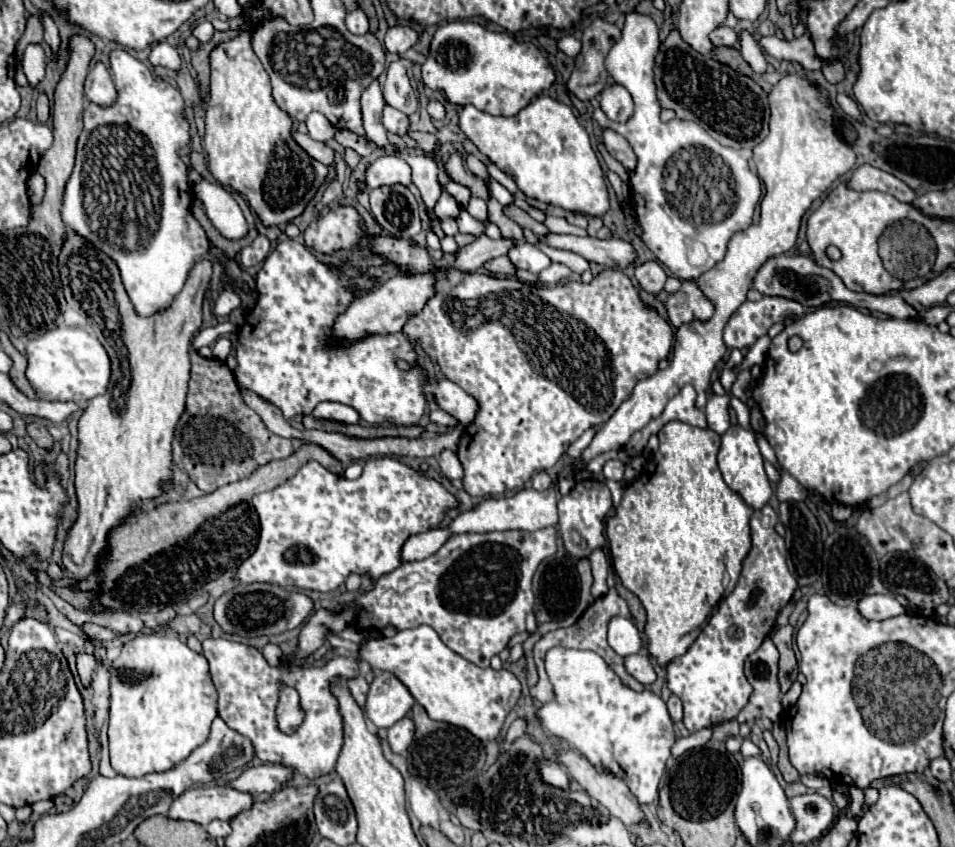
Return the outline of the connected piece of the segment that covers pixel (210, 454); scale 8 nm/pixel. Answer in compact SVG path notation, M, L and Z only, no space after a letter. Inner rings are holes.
M196 350L190 352L194 370L190 372L186 410L176 426L172 442L174 464L184 468L192 482L204 492L248 478L254 470L276 458L286 458L294 452L292 440L272 434L260 416L244 404L232 370L214 358L204 358Z

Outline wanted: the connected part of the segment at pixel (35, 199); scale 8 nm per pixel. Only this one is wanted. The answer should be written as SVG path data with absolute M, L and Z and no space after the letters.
M34 172L28 180L28 196L30 196L30 202L32 204L40 204L42 200L42 192L44 192L44 180L38 172Z

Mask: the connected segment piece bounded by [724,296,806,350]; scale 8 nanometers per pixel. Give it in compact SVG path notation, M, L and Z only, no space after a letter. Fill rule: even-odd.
M764 296L760 302L746 302L728 320L724 342L728 348L742 350L764 336L772 324L788 322L802 314L806 314L806 308L800 302L782 296Z

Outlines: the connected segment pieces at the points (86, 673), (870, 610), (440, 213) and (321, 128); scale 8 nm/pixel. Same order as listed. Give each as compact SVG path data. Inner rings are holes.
M86 652L76 654L76 668L78 668L78 674L80 674L82 686L88 688L92 684L94 670L96 670L96 658L94 658L94 654L86 654Z
M884 594L862 598L858 602L858 610L868 620L886 620L886 618L894 618L906 612L906 608L894 596L884 596Z
M442 190L442 196L440 196L438 204L434 206L434 212L436 212L436 216L440 220L444 220L444 218L456 218L460 214L460 206L454 200L454 196L450 196L446 190Z
M312 112L308 118L306 118L306 128L308 128L308 134L314 138L314 140L322 140L322 142L328 142L334 138L336 134L336 128L326 120L324 114L320 112Z

